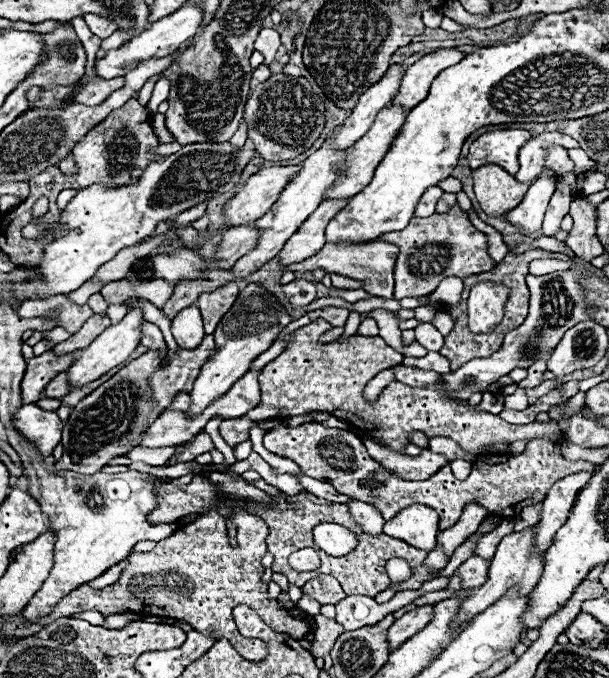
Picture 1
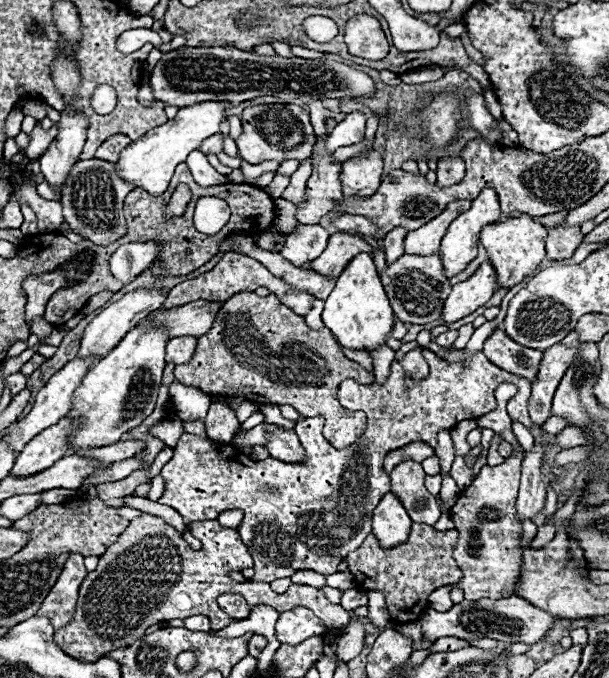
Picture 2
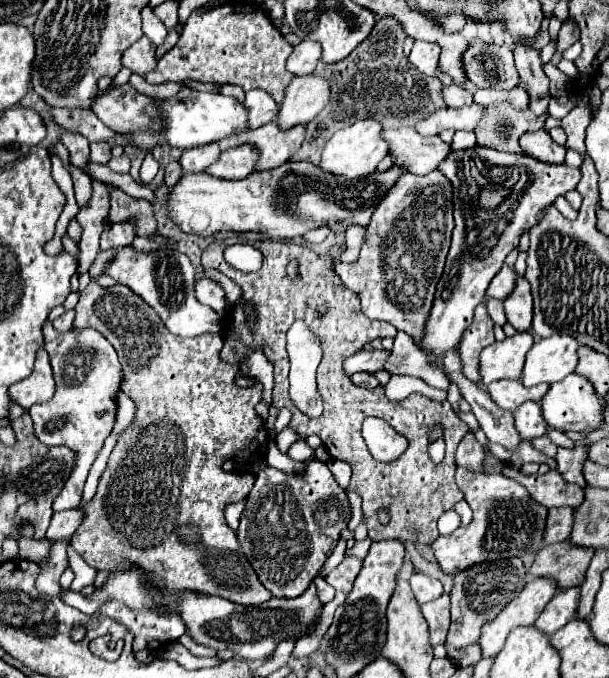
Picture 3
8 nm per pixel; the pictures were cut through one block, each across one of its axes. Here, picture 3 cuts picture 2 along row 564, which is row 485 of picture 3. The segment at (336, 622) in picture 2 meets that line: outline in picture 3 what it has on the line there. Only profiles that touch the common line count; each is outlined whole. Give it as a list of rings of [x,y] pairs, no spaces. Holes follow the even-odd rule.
[[[92,274],[92,282],[80,292],[72,330],[94,328],[112,342],[122,364],[120,390],[136,404],[136,416],[120,434],[100,476],[98,490],[84,506],[84,520],[70,540],[72,548],[96,570],[126,572],[134,564],[148,572],[150,582],[168,594],[200,592],[246,606],[270,600],[272,594],[258,582],[256,572],[240,552],[236,534],[224,518],[228,504],[248,496],[250,476],[222,470],[226,460],[252,464],[266,456],[268,430],[254,408],[262,400],[262,384],[256,388],[240,388],[236,384],[240,368],[220,358],[222,336],[174,336],[164,328],[156,312],[130,288],[102,288],[94,280],[96,276]]]

